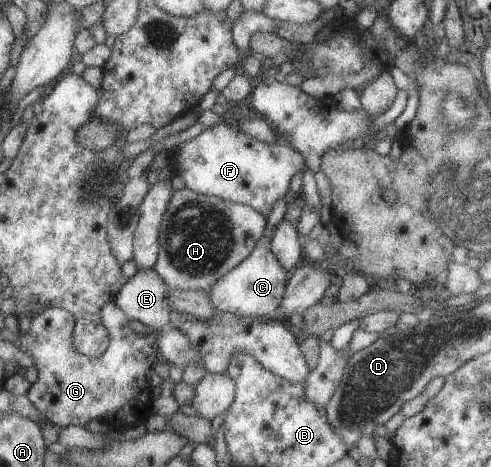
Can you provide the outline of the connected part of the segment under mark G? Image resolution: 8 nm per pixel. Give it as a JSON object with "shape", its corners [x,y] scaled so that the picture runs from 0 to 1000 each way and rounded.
{"shape":[[[226,642],[210,655],[206,690],[216,698],[224,715],[224,739],[216,756],[200,771],[189,771],[169,758],[153,737],[153,698],[157,681],[141,664],[124,660],[100,660],[88,672],[79,672],[67,685],[63,707],[51,715],[37,715],[45,732],[37,747],[55,754],[69,769],[81,797],[77,816],[65,827],[57,846],[63,859],[92,887],[92,893],[114,914],[141,916],[157,912],[177,916],[187,899],[202,899],[216,906],[224,919],[259,921],[295,908],[308,887],[314,887],[310,867],[316,852],[303,852],[310,831],[299,822],[299,792],[310,788],[320,773],[320,717],[328,711],[303,711],[303,715],[277,715],[263,698],[267,685],[255,666]]]}

